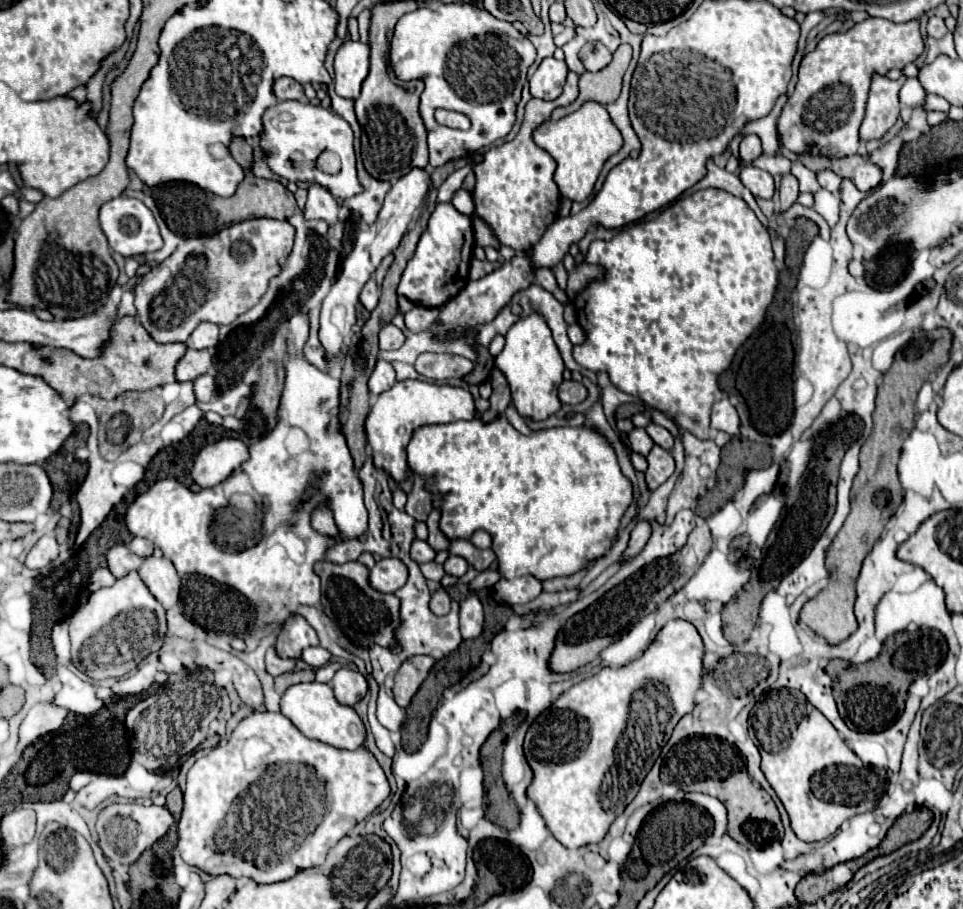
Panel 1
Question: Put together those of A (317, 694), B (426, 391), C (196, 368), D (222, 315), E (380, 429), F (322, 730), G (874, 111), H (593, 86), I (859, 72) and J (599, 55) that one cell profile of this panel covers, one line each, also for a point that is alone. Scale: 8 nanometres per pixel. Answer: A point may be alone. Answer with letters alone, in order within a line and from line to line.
A F
B E
C
D
G
H
I
J

